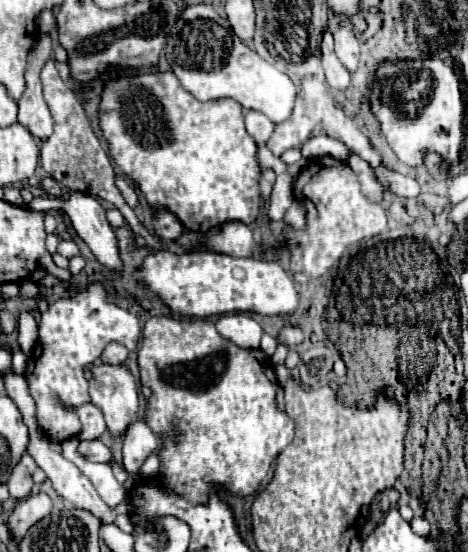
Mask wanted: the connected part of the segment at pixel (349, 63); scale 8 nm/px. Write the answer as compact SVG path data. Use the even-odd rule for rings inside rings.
M341 16L339 18L339 24L333 32L333 38L335 38L335 54L339 56L339 60L345 64L345 68L349 72L355 72L357 68L357 60L359 60L359 42L355 38L355 32L353 32L353 24L349 18Z

